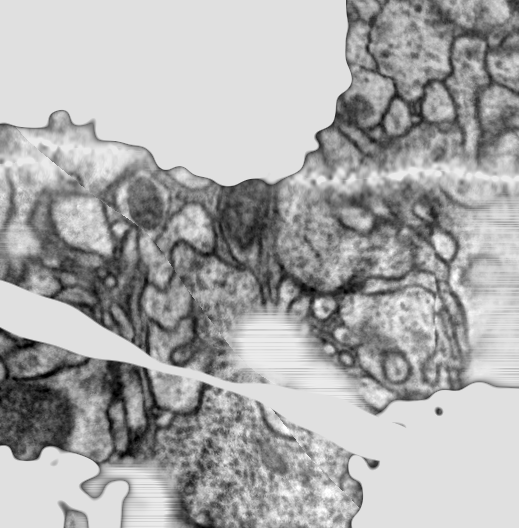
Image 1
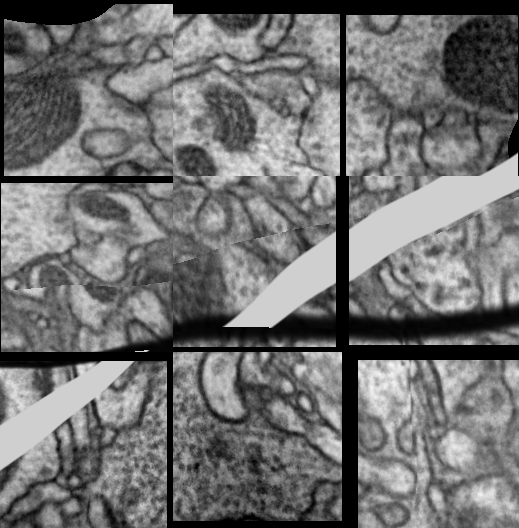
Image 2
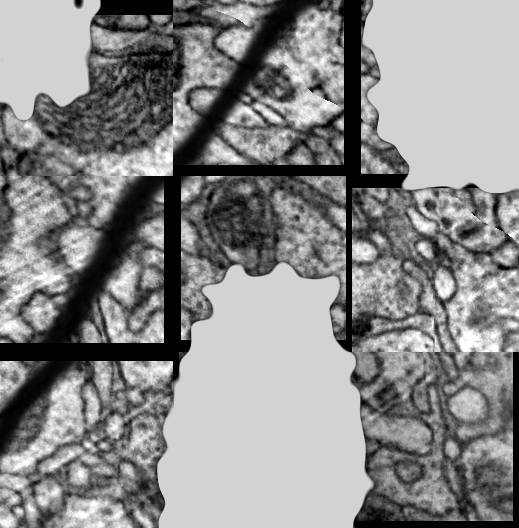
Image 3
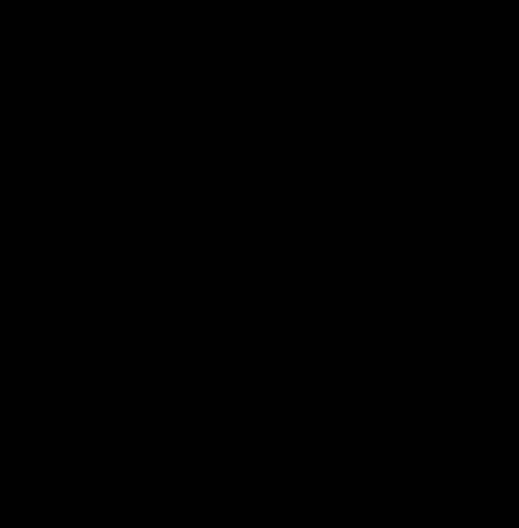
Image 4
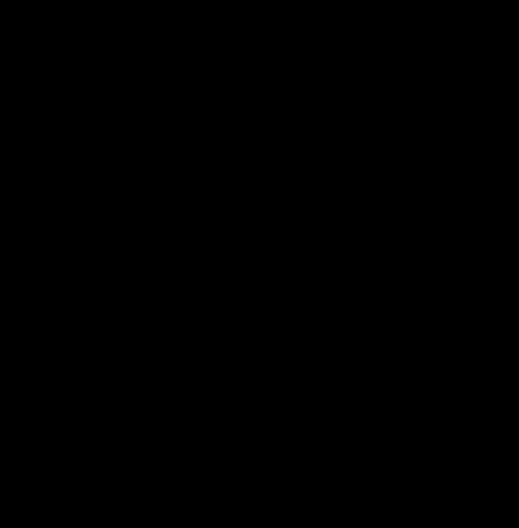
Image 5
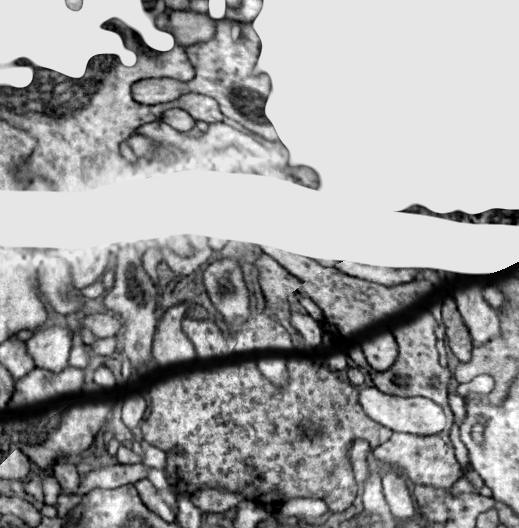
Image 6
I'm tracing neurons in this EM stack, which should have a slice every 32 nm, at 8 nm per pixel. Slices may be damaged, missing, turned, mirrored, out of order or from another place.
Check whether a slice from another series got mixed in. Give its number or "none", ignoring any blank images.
none

